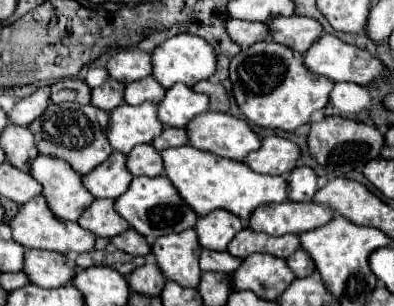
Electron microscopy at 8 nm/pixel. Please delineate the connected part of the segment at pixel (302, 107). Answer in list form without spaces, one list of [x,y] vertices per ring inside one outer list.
[[[271,38],[257,42],[247,50],[243,48],[231,60],[229,72],[235,100],[247,120],[263,128],[279,128],[285,132],[295,132],[311,120],[311,114],[315,110],[325,108],[329,102],[329,94],[335,86],[333,80],[327,80],[307,70],[299,52],[277,44]]]

